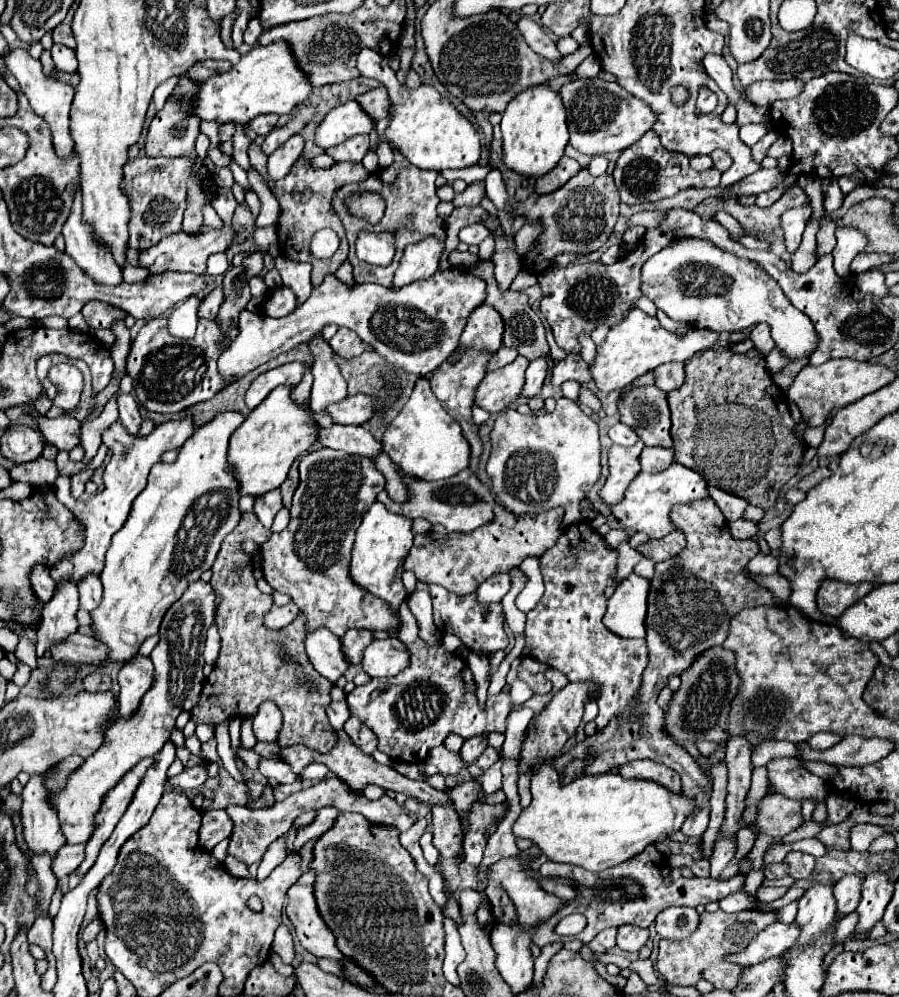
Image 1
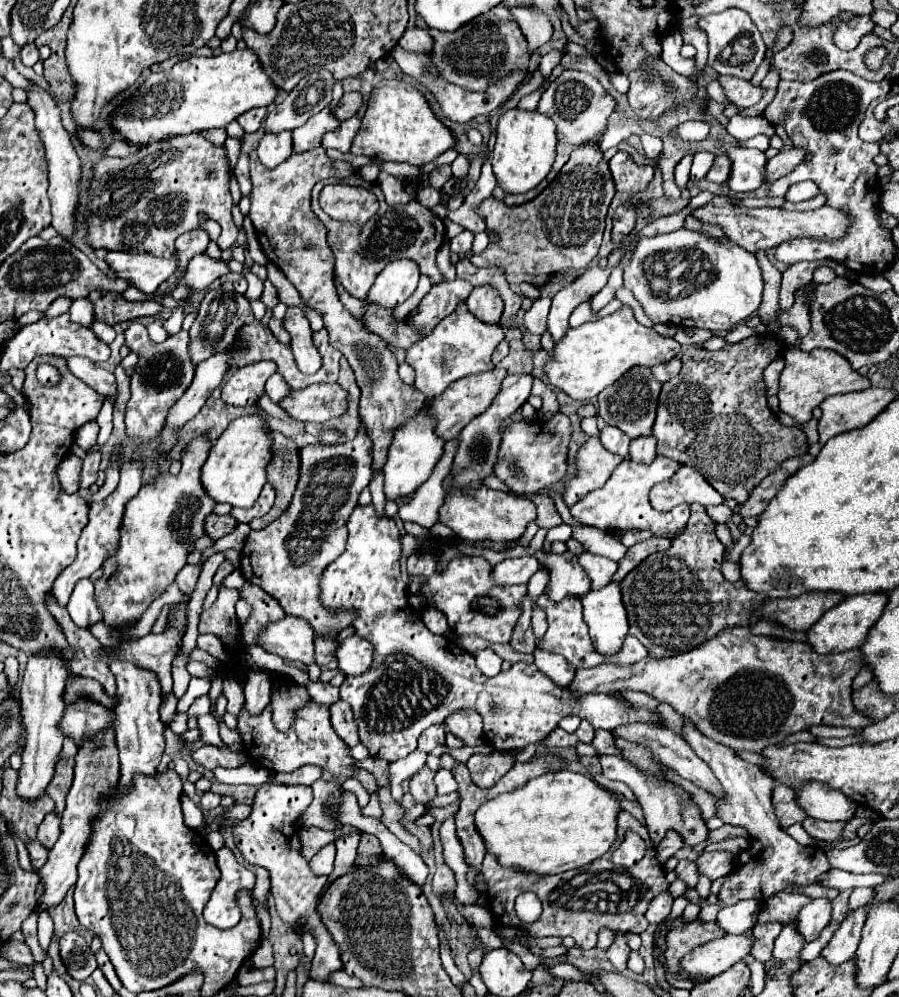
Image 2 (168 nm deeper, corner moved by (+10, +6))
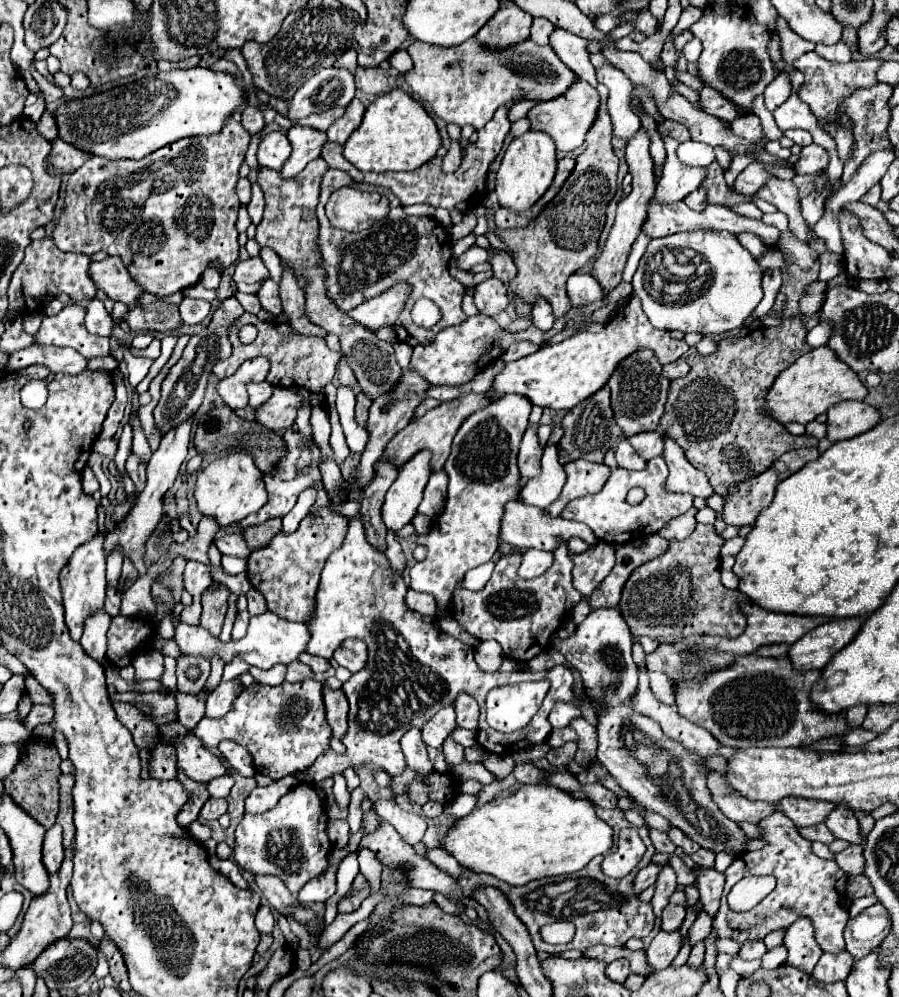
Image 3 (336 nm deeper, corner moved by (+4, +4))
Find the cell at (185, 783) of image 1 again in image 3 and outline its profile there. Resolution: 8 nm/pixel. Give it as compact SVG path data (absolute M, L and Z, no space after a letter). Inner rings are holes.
M225 740L217 748L225 758L225 762L229 764L229 768L233 768L237 774L255 776L255 764L251 760L251 754L241 744L233 744L231 740Z

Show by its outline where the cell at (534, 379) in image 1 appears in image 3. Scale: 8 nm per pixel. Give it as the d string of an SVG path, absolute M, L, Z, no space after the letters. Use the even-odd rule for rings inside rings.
M503 396L491 402L481 412L471 414L459 428L445 470L449 474L447 504L429 534L419 536L417 542L427 546L427 558L415 564L409 572L411 588L415 592L429 592L437 602L437 618L449 614L447 604L455 584L467 570L491 560L499 548L499 522L507 500L519 498L519 470L517 452L521 436L527 428L531 402L525 396Z

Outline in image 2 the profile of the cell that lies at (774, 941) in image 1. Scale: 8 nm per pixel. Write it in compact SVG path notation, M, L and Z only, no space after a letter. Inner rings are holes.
M725 934L713 942L707 942L705 946L691 950L691 954L685 954L679 962L679 968L689 980L713 978L735 962L741 962L741 958L751 952L753 942L753 936L747 938L743 934Z

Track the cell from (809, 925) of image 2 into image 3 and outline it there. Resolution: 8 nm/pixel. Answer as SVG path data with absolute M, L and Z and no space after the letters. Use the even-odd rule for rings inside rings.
M805 916L795 920L795 924L787 928L785 946L789 950L787 964L801 968L803 972L813 972L817 960L823 954L823 950L819 950L819 944L815 940L815 930L811 928L811 920L807 920Z

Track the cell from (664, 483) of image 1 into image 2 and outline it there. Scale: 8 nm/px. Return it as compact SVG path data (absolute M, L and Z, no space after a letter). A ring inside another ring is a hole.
M657 456L651 464L623 460L613 470L613 476L605 482L605 486L589 492L577 504L569 506L569 512L573 520L607 532L625 532L625 530L639 528L639 530L651 530L655 536L669 534L686 526L690 516L690 505L685 503L667 512L657 512L649 504L649 490L653 488L655 482L663 482L665 478L671 478L675 470L677 470L677 462L665 456Z

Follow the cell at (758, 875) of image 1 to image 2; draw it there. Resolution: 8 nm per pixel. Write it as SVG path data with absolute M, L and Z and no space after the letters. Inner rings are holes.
M717 901L712 906L708 906L706 903L702 903L701 910L698 914L698 917L701 921L710 922L714 921L717 917L718 912L723 908L719 901Z

